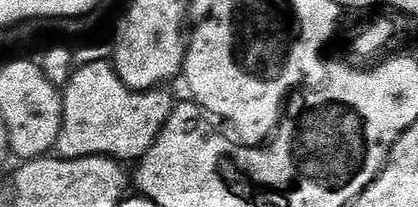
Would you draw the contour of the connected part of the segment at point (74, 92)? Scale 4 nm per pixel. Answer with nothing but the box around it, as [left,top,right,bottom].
[57,62,176,161]

